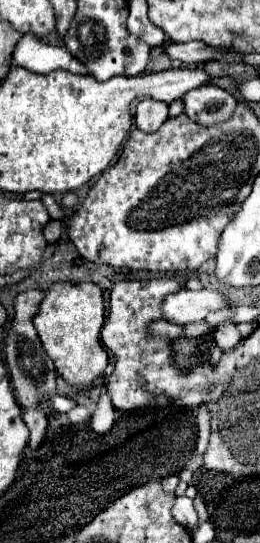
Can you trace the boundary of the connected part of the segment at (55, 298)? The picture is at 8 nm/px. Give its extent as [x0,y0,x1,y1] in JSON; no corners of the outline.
[34,283,110,387]

